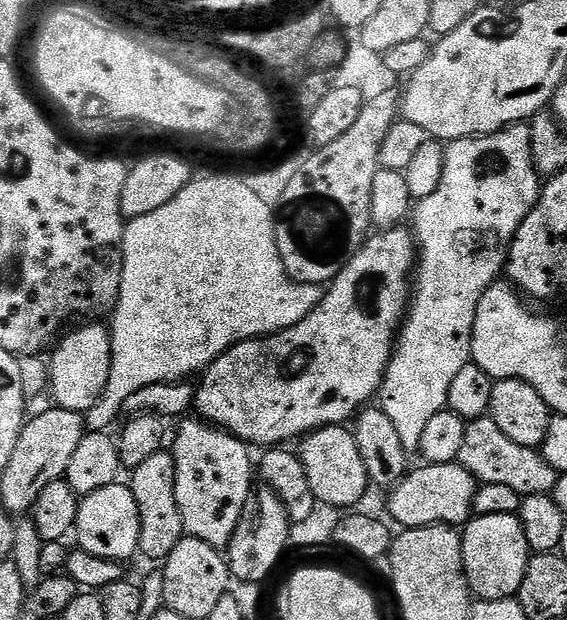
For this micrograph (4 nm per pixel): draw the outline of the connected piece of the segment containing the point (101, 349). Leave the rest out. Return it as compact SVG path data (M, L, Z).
M88 323L72 332L68 337L63 336L53 350L50 365L50 385L53 399L57 406L86 413L105 389L109 379L110 361L112 360L111 332L98 323Z

